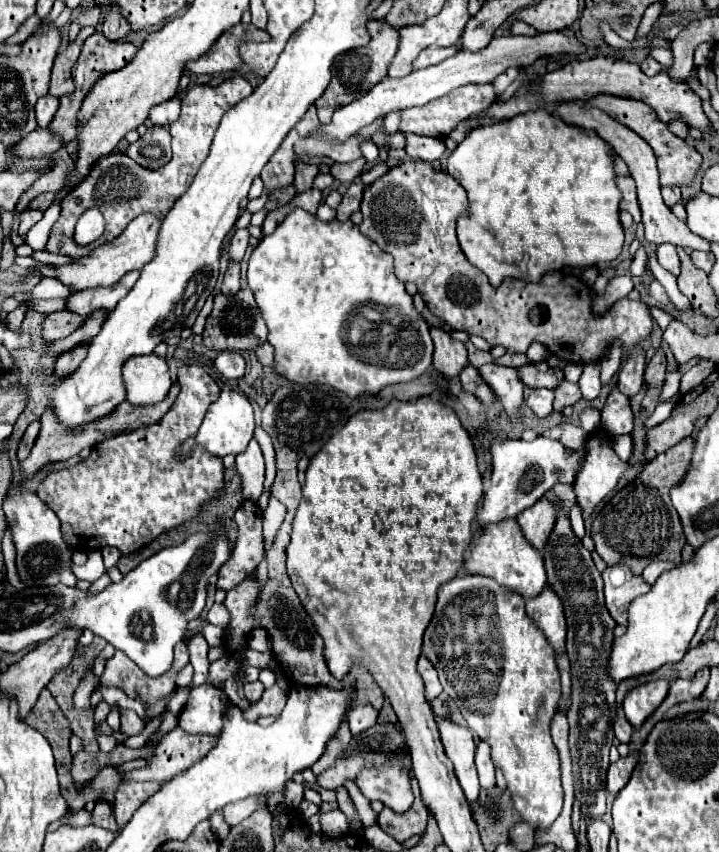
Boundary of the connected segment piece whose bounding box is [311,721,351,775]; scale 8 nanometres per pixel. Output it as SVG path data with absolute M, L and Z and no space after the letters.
M345 721L345 723L341 723L341 727L337 729L335 737L327 743L321 759L317 759L317 763L313 763L311 771L315 771L315 773L319 775L321 771L329 769L329 767L335 763L337 755L341 755L341 751L345 751L345 747L349 745L349 741L351 741L351 731L349 731L349 725L347 725L347 721Z

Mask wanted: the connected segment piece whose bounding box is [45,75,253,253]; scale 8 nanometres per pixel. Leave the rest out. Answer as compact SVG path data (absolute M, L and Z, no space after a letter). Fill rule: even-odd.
M241 75L225 79L217 87L195 85L191 89L187 89L187 93L183 95L181 115L169 127L169 131L173 135L173 157L171 157L171 161L157 171L149 171L149 169L141 167L137 161L129 159L125 153L119 153L119 151L113 151L109 157L99 159L95 163L93 171L89 173L89 177L81 185L77 185L61 201L61 217L53 225L45 249L69 249L69 253L89 253L97 245L113 241L127 227L127 223L141 213L155 213L161 219L165 219L167 211L187 191L187 187L193 181L193 177L197 175L201 163L207 159L209 147L211 147L211 141L213 141L213 135L219 127L221 117L231 107L235 107L241 99L249 97L251 91L253 91L253 87ZM91 207L97 207L105 215L107 227L105 227L105 233L101 235L99 241L95 241L91 245L85 245L85 247L79 247L73 239L75 223L81 217L81 213L91 209Z

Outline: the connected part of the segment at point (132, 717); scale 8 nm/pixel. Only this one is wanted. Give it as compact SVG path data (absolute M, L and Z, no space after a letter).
M121 711L121 731L123 731L127 737L139 735L143 729L145 729L143 719L141 719L135 711Z

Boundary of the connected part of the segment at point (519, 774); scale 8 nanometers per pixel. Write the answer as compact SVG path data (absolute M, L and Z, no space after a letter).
M467 573L443 583L439 587L437 609L423 635L423 655L437 669L443 691L455 701L467 725L479 739L485 739L491 745L493 761L507 779L507 789L511 791L519 815L533 827L549 827L563 807L559 753L549 733L555 705L561 697L561 685L555 651L547 643L543 631L527 617L525 599L483 575Z

